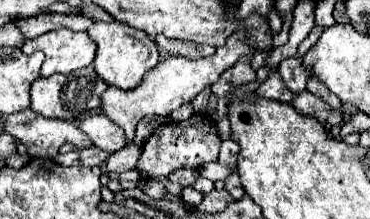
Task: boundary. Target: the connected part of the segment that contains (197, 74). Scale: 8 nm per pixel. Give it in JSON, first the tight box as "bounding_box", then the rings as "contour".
{"bounding_box":[100,29,254,139],"contour":[[[240,29],[238,33],[232,35],[232,39],[226,41],[226,45],[218,47],[214,55],[210,57],[202,57],[202,59],[182,59],[182,57],[168,57],[164,61],[160,61],[156,67],[152,67],[142,83],[138,87],[134,87],[132,91],[120,91],[118,87],[108,87],[102,95],[100,95],[100,109],[106,117],[110,117],[116,125],[120,125],[126,133],[128,139],[134,139],[134,127],[142,117],[150,117],[150,115],[162,115],[168,117],[172,111],[176,111],[180,105],[192,101],[202,89],[210,87],[218,75],[222,75],[226,69],[230,69],[240,55],[252,57],[254,49],[248,47],[244,43],[244,31]]]}

